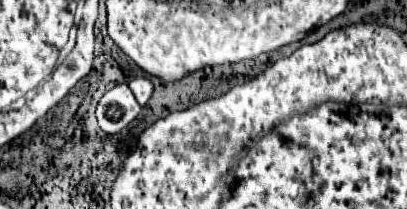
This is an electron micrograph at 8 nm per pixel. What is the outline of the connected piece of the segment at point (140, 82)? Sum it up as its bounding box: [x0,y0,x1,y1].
[128,78,152,106]

